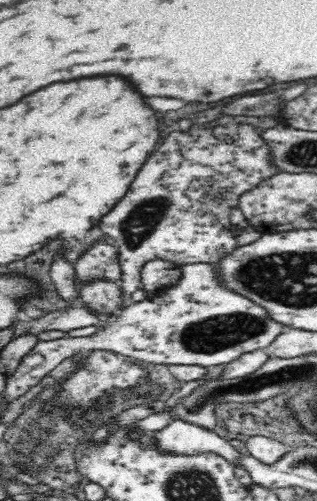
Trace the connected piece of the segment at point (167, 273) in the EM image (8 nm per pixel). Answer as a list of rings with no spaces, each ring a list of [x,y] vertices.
[[[160,258],[149,260],[141,272],[143,288],[146,289],[149,297],[174,286],[180,277],[180,265]]]

